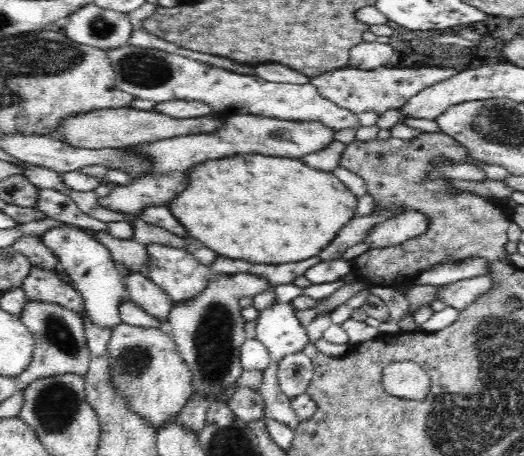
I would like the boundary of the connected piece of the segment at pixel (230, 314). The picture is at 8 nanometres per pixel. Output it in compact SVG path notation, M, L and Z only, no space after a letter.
M213 273L208 288L190 301L173 305L168 323L172 327L171 335L177 345L178 353L192 372L192 387L205 395L210 402L224 401L220 393L236 387L243 369L240 363L244 336L245 320L240 311L239 299L244 296L254 297L264 291L272 290L272 284L263 275L256 273Z

